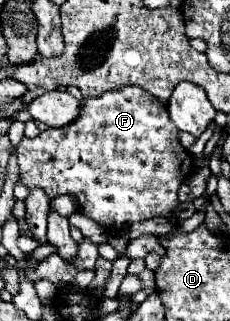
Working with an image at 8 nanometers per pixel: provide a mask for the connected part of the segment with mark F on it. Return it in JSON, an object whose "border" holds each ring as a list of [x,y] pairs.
{"border":[[[141,87],[109,91],[101,97],[83,99],[81,115],[61,129],[41,131],[35,139],[23,137],[17,147],[21,181],[27,189],[43,189],[51,199],[59,195],[77,197],[81,213],[101,223],[109,231],[123,229],[135,221],[145,221],[157,215],[169,215],[177,203],[177,189],[185,175],[193,171],[193,159],[183,149],[177,137],[179,129],[169,119],[161,103]]]}

